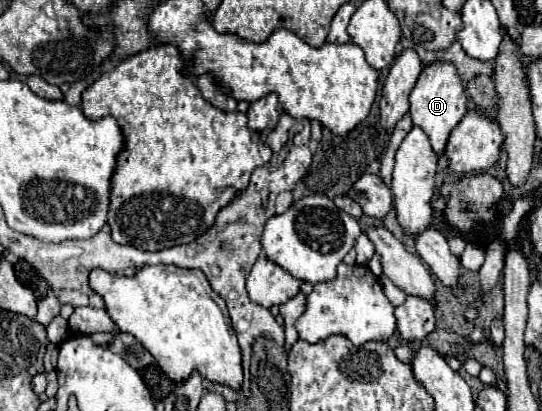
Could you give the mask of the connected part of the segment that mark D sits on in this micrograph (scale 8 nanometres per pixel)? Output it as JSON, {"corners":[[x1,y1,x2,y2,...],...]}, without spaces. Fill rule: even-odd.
{"corners":[[433,61,433,63,425,65,413,91,411,91,409,101,411,101,409,113,413,117,413,123,419,125,427,133,427,137,433,145,433,151,437,155,441,155,445,145,447,145,451,129,467,113,467,97,463,93,463,83,461,83,461,77,457,73,457,67,453,63,447,63,447,61]]}

